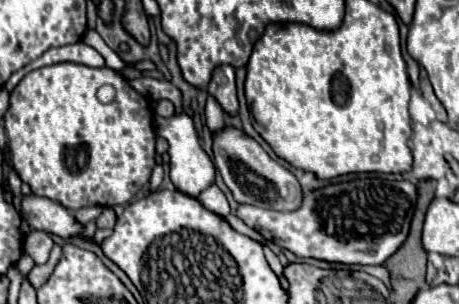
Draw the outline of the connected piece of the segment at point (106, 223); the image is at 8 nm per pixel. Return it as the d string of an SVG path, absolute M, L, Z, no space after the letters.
M104 208L102 210L102 214L98 216L98 220L96 220L96 226L98 228L114 228L114 224L116 224L116 214L114 214L114 210L112 208Z

